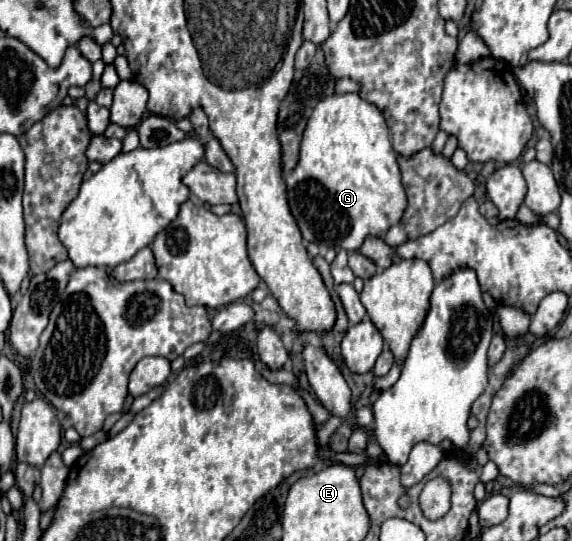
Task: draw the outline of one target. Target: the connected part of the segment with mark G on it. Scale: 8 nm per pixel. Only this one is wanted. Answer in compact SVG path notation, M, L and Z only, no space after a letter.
M346 93L346 95L330 95L330 97L324 97L316 107L314 107L314 113L310 115L308 119L308 125L304 129L304 137L302 137L302 145L300 145L300 161L296 165L296 169L286 177L286 187L288 187L288 201L290 201L290 211L302 231L302 237L306 241L312 241L312 243L324 243L326 247L334 247L338 249L338 245L346 251L358 251L358 247L364 243L366 237L370 235L376 235L376 237L382 237L384 231L388 231L388 227L392 227L392 223L398 223L402 219L402 213L404 213L404 207L406 207L406 193L404 193L404 187L402 187L402 181L400 181L400 169L398 169L398 157L392 149L392 143L390 143L390 135L388 135L388 127L386 127L386 121L382 117L382 113L368 101L364 101L360 95L356 93Z

